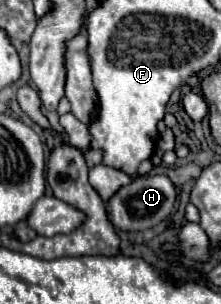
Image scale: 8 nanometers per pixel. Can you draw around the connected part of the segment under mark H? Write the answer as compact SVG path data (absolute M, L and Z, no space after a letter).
M145 174L135 176L127 186L121 186L107 202L107 216L111 224L123 232L143 232L155 228L163 220L167 220L173 212L177 200L175 184L165 174Z

